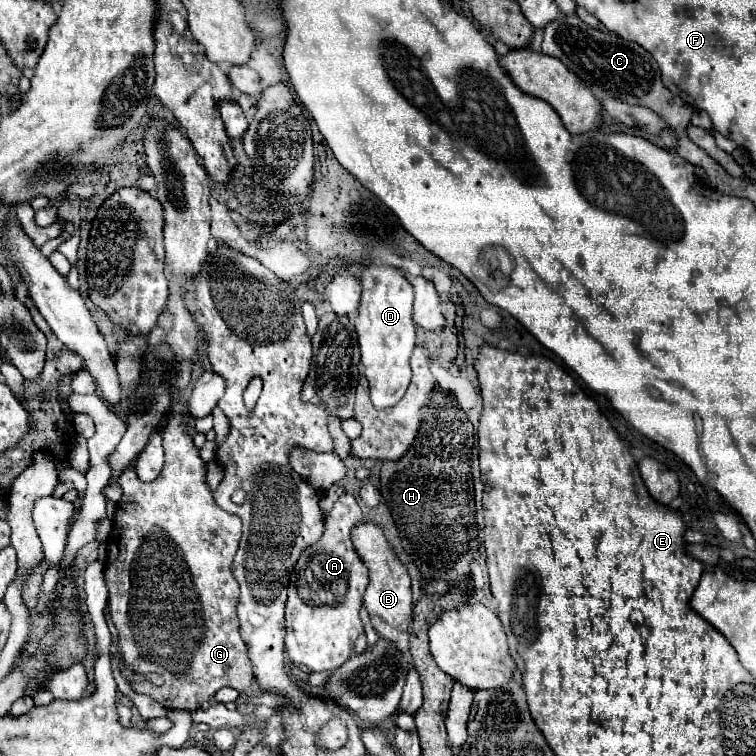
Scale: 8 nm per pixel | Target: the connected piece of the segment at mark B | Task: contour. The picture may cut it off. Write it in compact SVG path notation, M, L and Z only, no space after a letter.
M373 521L357 523L351 531L351 539L353 539L357 555L365 561L365 567L369 571L369 585L367 585L367 591L363 597L363 605L367 607L367 611L371 615L371 623L377 629L379 637L395 643L399 633L407 631L411 625L411 615L413 615L411 577L409 577L405 565L395 555L393 547L389 545L383 529L377 523L373 523Z

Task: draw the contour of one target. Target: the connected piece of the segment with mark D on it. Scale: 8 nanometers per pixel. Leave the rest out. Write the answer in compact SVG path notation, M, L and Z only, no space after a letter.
M369 265L363 273L361 273L361 287L363 287L363 295L361 295L361 305L359 305L359 315L355 319L355 331L359 337L359 347L361 347L361 361L365 367L365 377L369 381L369 389L371 389L371 403L373 407L387 409L393 407L407 391L409 381L411 381L411 367L409 367L409 359L415 347L415 325L411 319L413 313L413 287L411 283L401 275L399 269L389 267L389 265Z

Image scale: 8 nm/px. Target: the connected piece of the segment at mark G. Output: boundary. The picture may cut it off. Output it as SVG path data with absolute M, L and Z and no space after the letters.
M173 387L171 391L171 409L167 415L167 425L163 427L163 449L165 449L165 465L161 469L161 475L157 475L157 479L153 479L153 483L141 483L141 479L137 479L137 473L133 467L125 469L119 485L123 489L123 497L117 503L115 515L113 515L113 529L109 533L109 563L105 565L105 581L107 581L107 589L109 589L109 615L111 621L115 623L117 631L119 631L119 641L121 641L121 649L123 649L123 661L129 665L129 669L137 671L137 673L159 673L163 677L163 685L155 687L149 681L143 681L139 685L135 685L137 693L145 693L149 697L153 697L157 703L161 703L165 709L183 709L183 711L195 711L199 709L203 703L207 703L211 697L215 697L215 693L223 687L231 687L237 689L239 693L247 693L251 689L253 683L253 665L249 659L249 649L245 647L245 641L241 639L239 633L239 623L237 623L237 599L239 599L239 585L231 573L231 563L233 557L237 553L237 545L241 539L241 519L237 519L237 515L231 515L227 511L223 511L221 507L217 507L217 503L213 503L213 493L205 481L205 463L199 457L199 449L193 445L193 439L187 431L187 415L183 413L183 393L179 387Z

